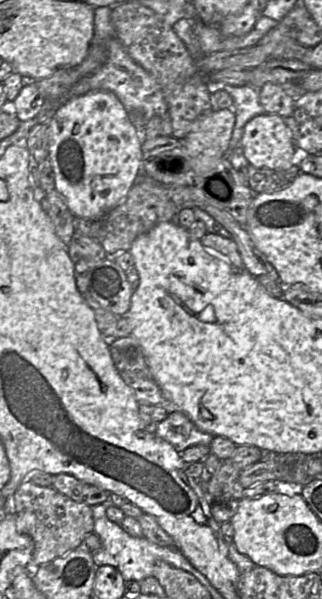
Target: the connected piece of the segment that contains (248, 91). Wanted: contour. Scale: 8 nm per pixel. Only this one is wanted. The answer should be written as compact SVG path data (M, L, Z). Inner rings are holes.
M207 81L206 87L210 94L223 90L232 97L233 104L229 110L235 114L236 120L229 147L223 157L229 160L230 154L236 148L241 148L241 138L246 123L255 116L266 114L259 101L259 89L248 85L232 86L223 82L213 81Z

